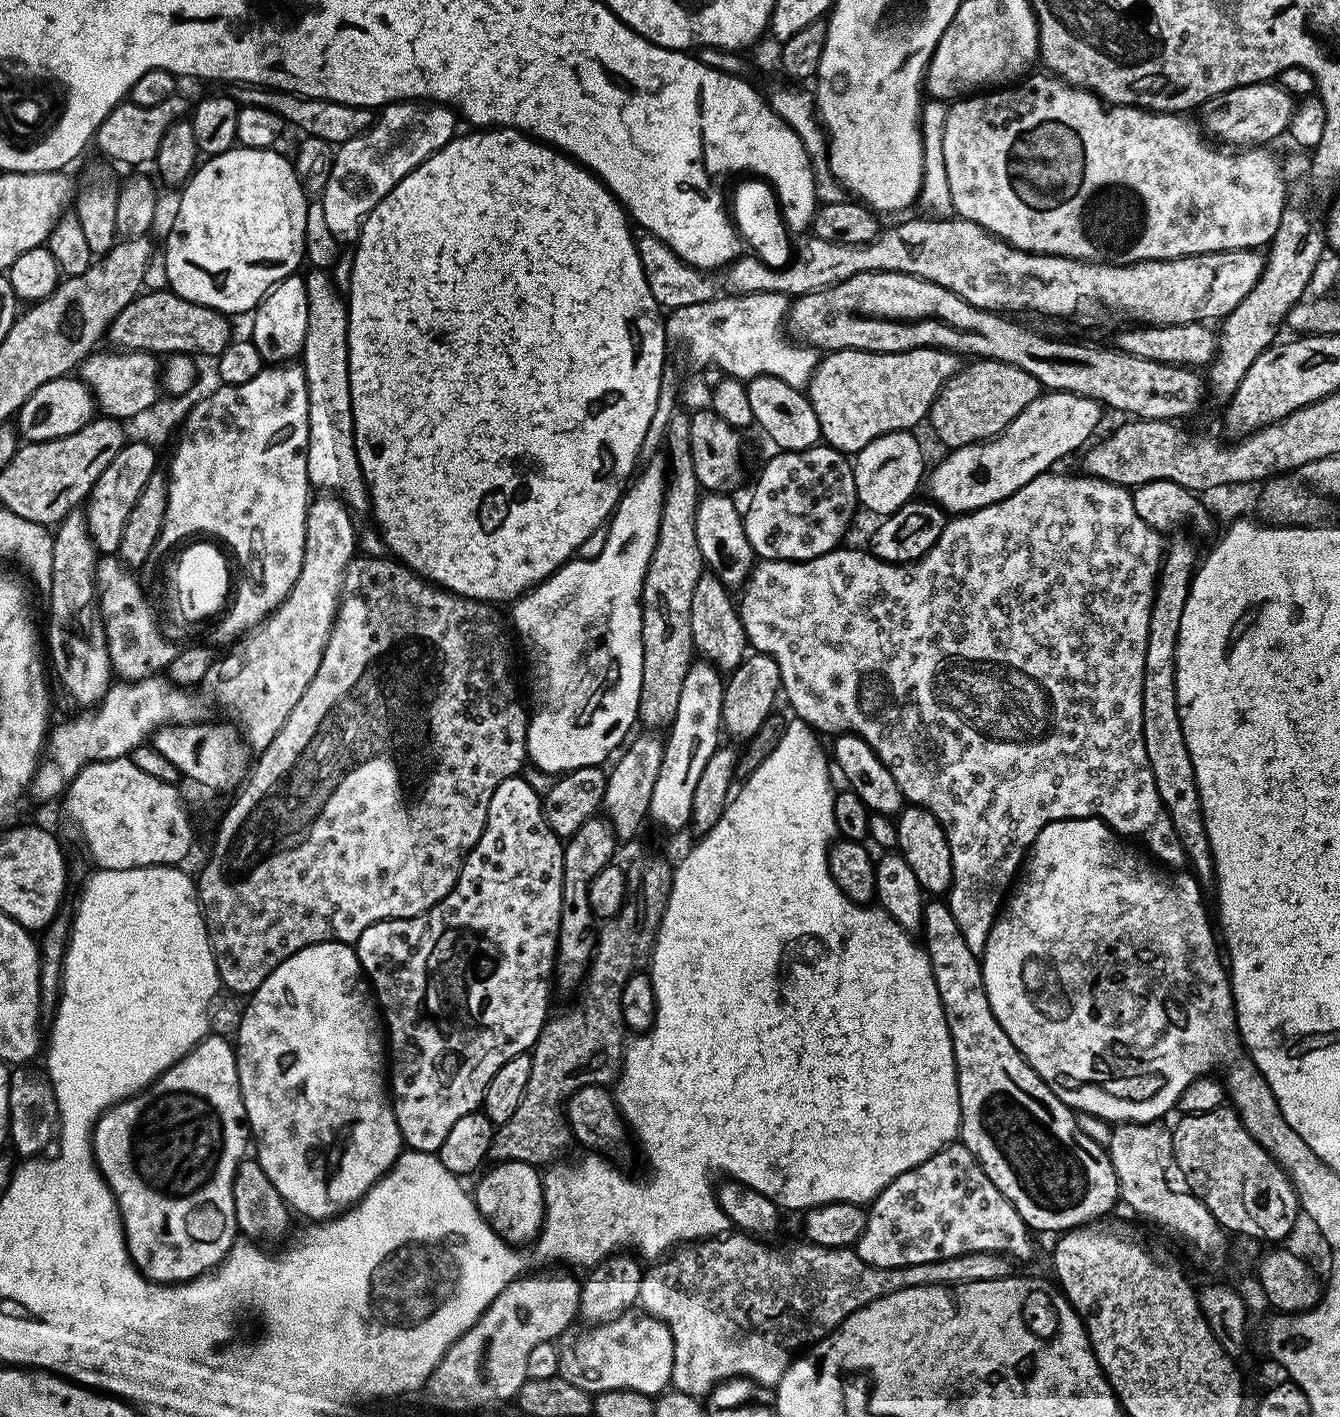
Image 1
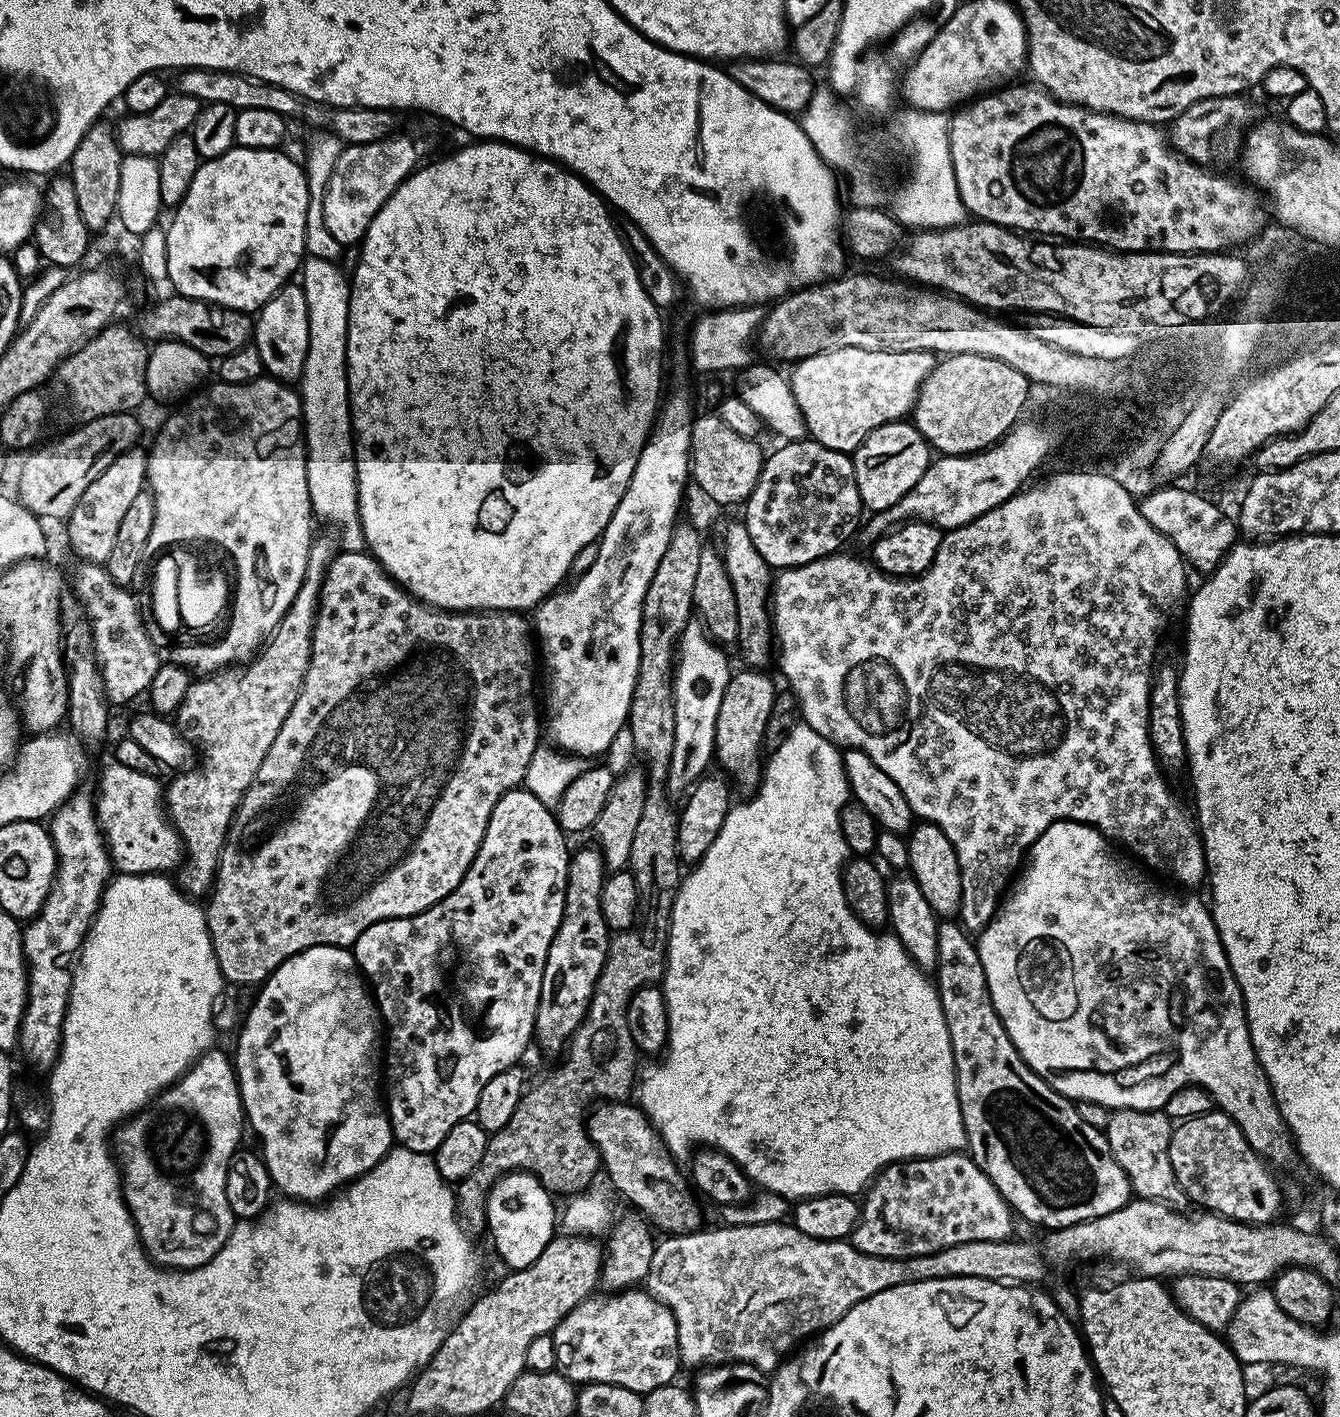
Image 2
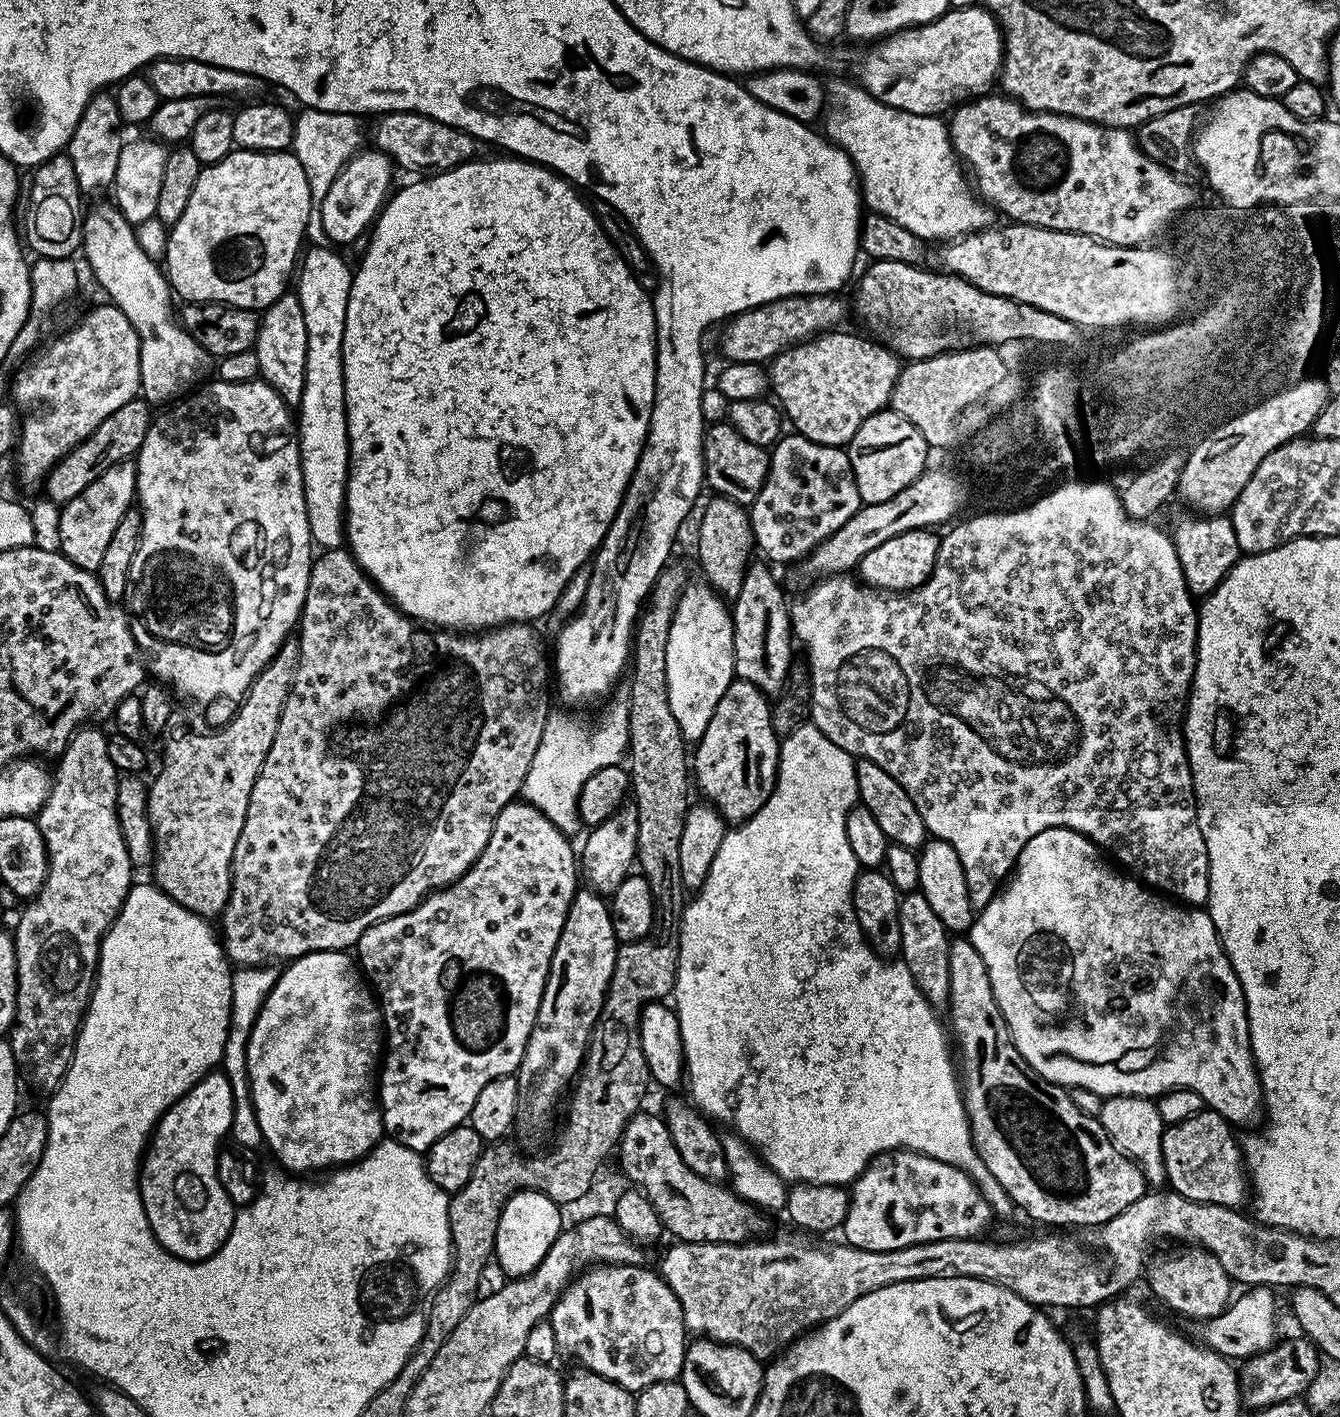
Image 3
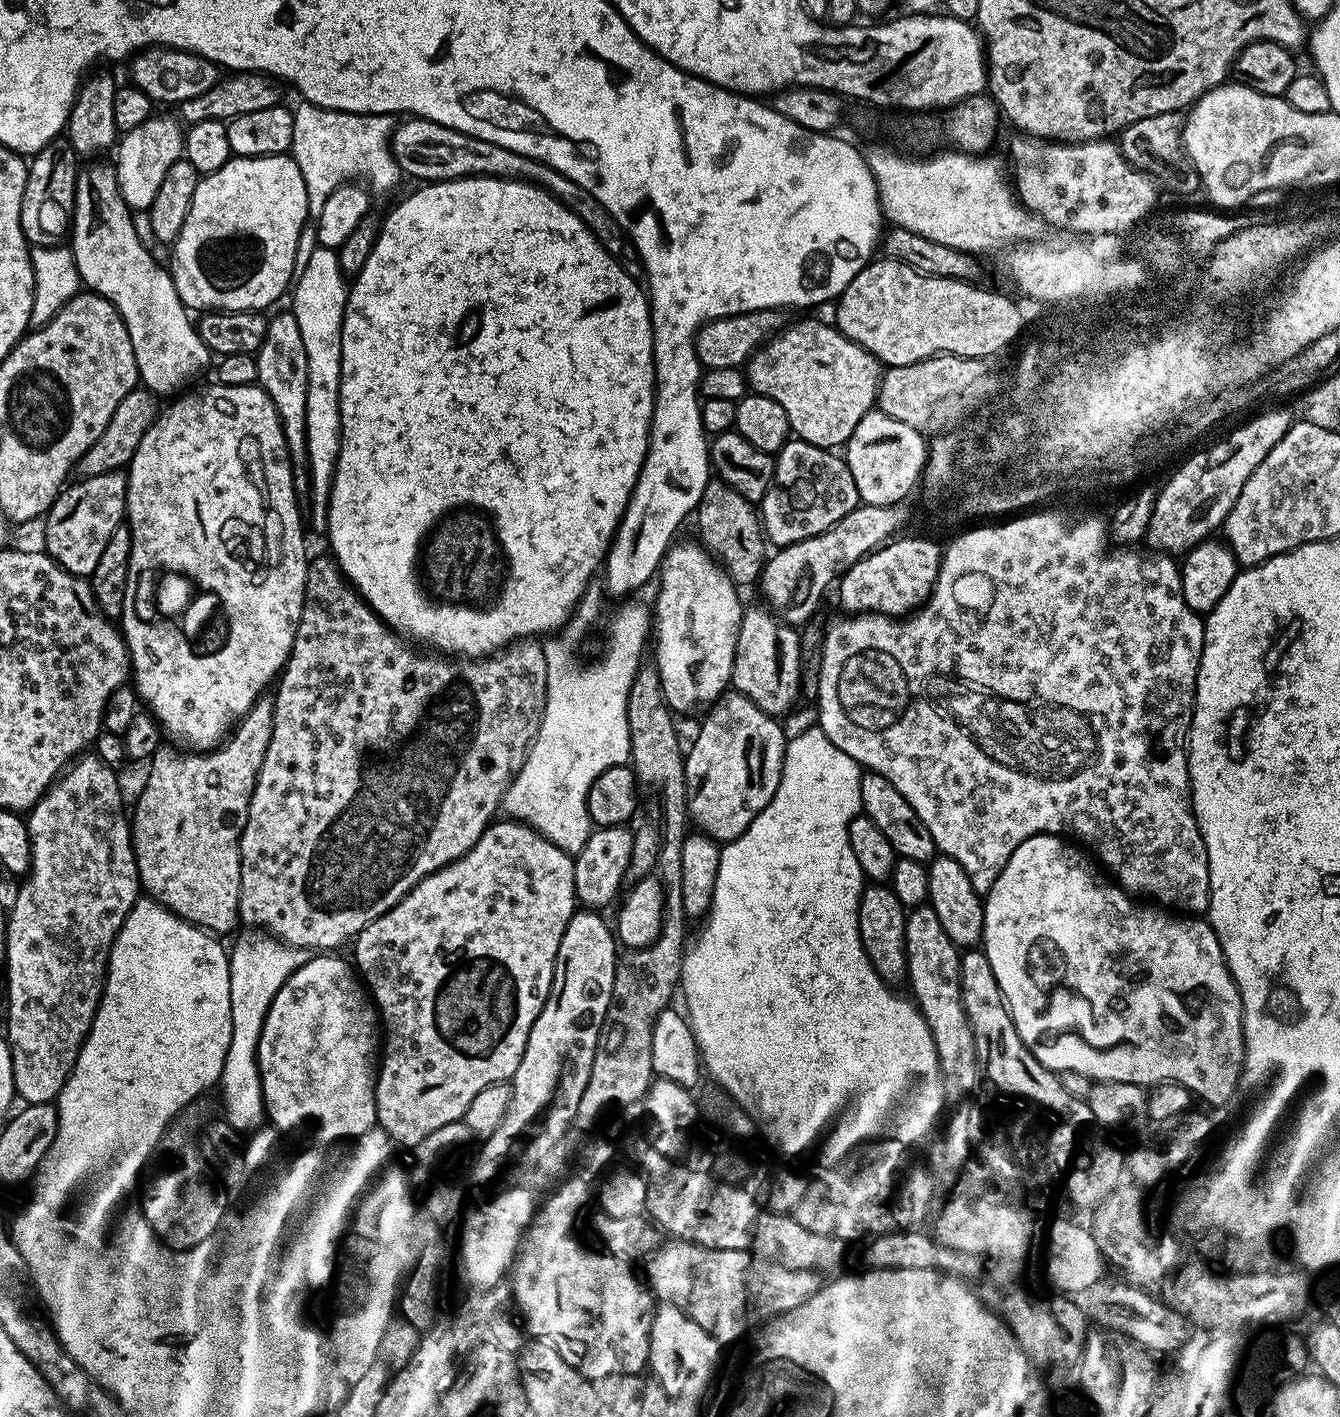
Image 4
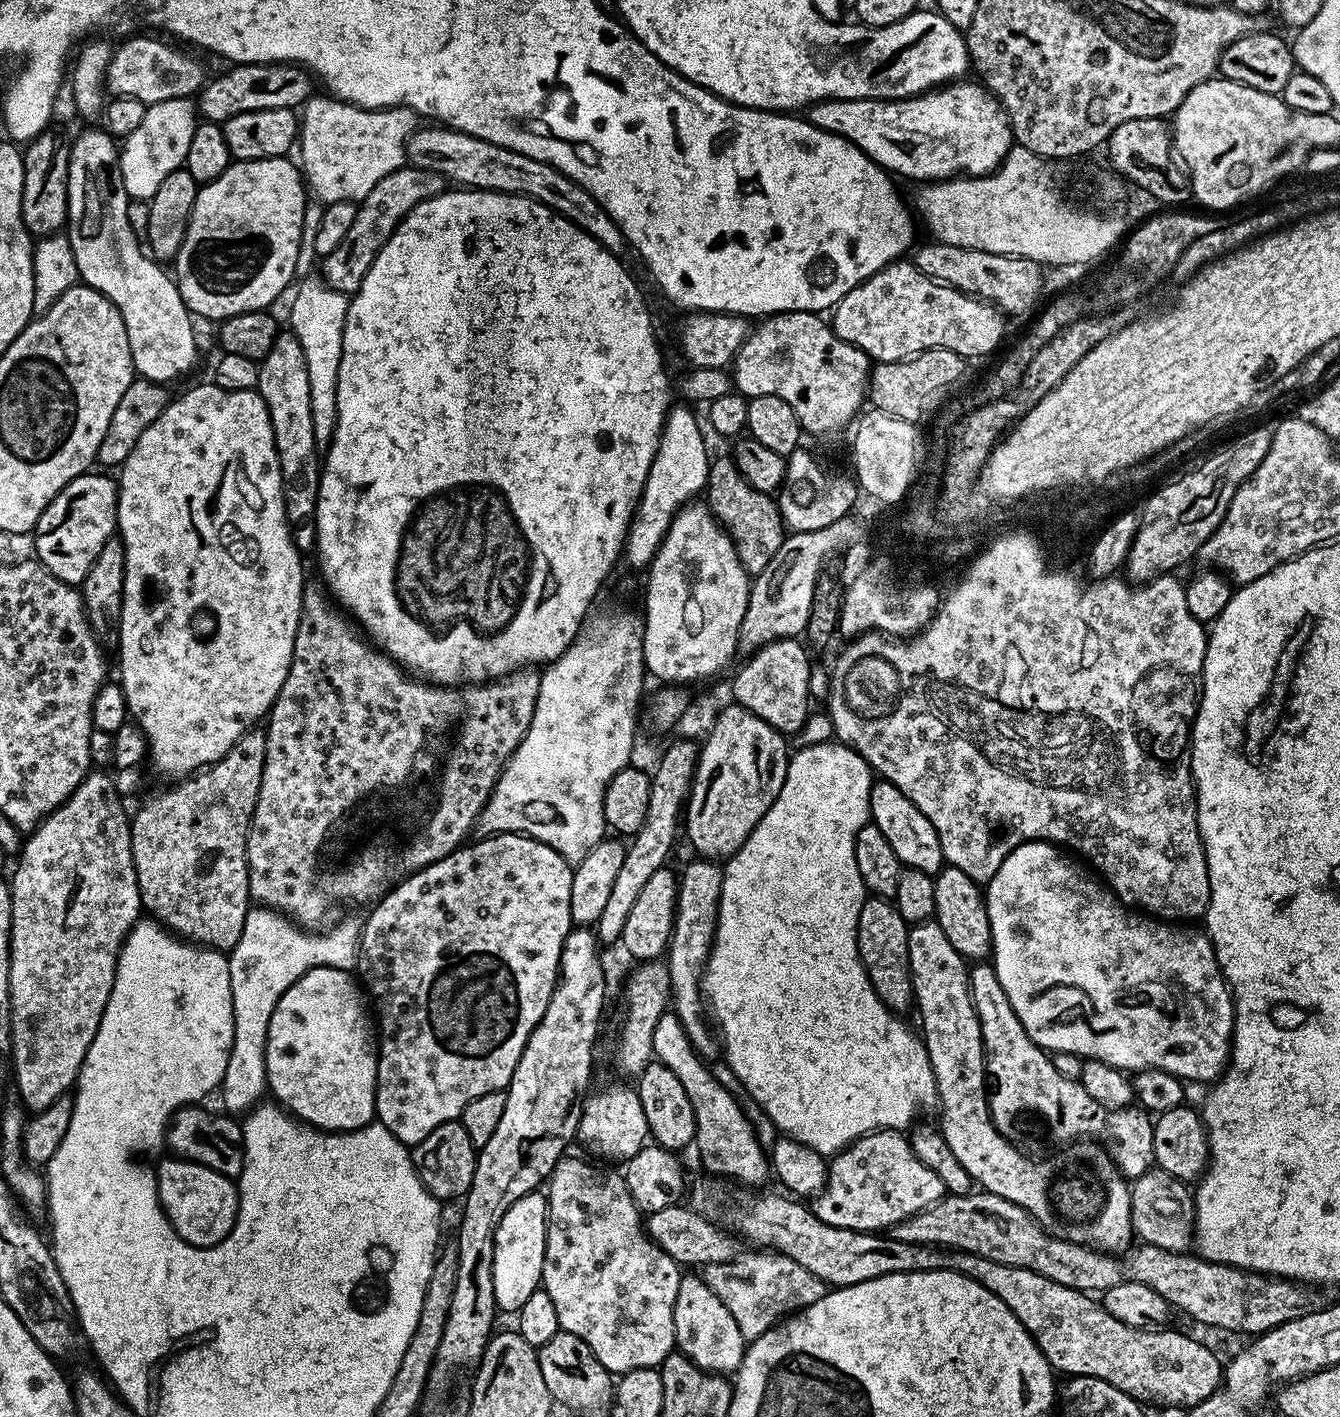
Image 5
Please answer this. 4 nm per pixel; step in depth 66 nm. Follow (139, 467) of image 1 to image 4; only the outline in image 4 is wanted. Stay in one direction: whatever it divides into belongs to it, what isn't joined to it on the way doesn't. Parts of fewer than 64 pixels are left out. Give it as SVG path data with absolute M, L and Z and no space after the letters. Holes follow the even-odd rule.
M117 470L97 476L86 476L77 479L77 481L77 484L69 483L61 491L44 516L46 526L45 552L52 559L58 561L70 574L88 578L91 577L94 566L97 564L98 557L101 556L110 534L114 534L114 530L121 527L122 521L125 519L128 507L126 502L128 477L123 471Z

